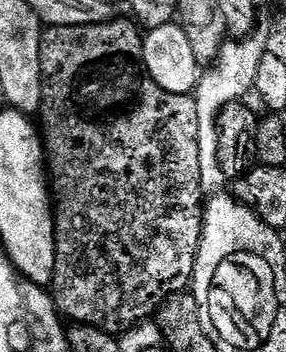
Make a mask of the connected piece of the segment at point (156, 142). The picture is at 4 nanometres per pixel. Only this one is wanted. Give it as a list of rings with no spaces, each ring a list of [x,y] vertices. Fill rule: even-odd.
[[[113,19],[93,25],[54,25],[45,28],[40,39],[42,103],[38,121],[42,126],[46,172],[50,178],[56,218],[56,262],[50,282],[50,296],[56,302],[56,312],[61,318],[68,320],[69,317],[69,322],[93,325],[113,335],[125,333],[127,329],[155,318],[167,297],[183,293],[191,286],[196,256],[200,250],[200,236],[204,233],[206,204],[205,190],[200,188],[196,98],[186,93],[171,93],[154,83],[144,67],[144,37],[141,30],[131,20],[128,21]]]

